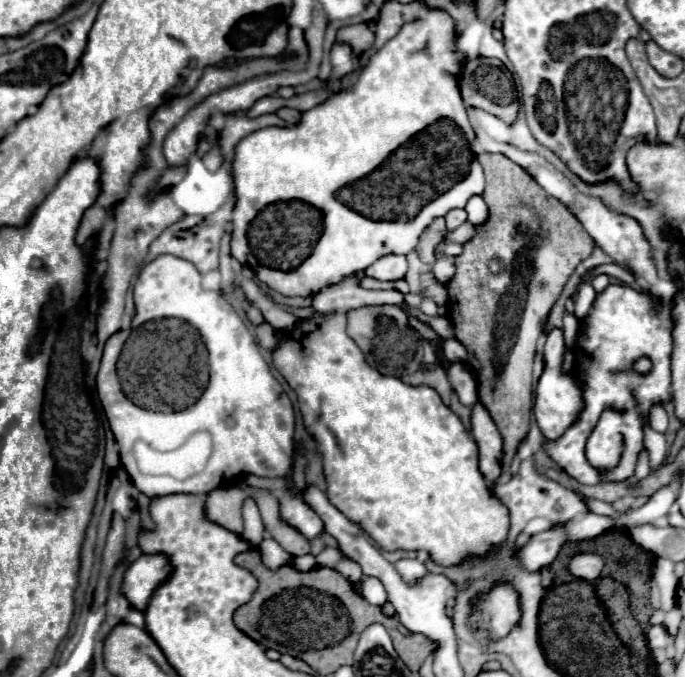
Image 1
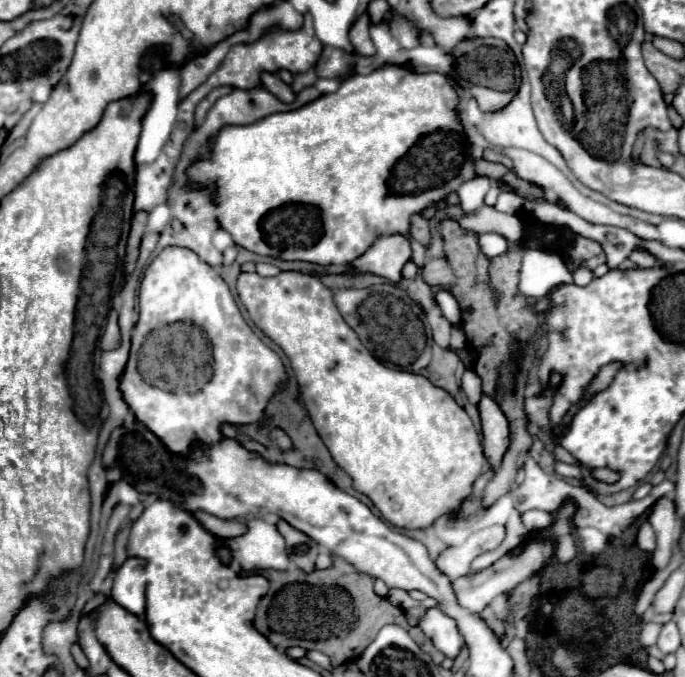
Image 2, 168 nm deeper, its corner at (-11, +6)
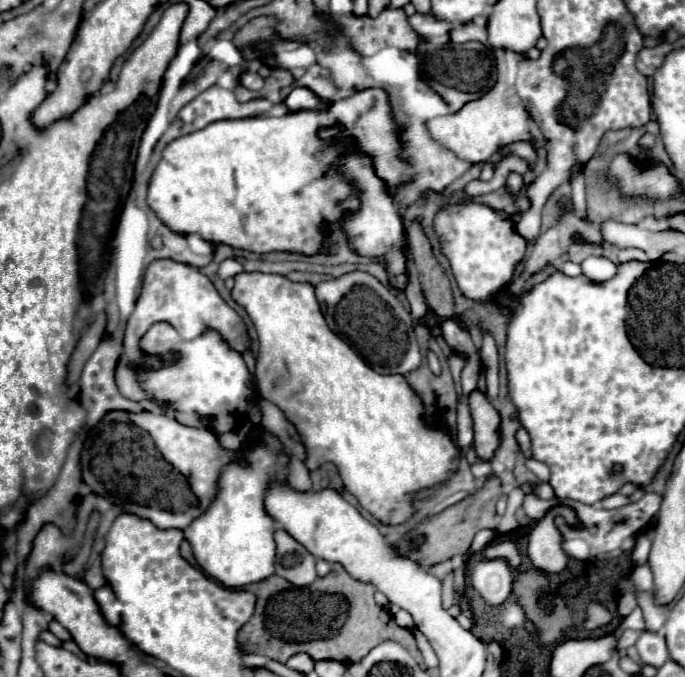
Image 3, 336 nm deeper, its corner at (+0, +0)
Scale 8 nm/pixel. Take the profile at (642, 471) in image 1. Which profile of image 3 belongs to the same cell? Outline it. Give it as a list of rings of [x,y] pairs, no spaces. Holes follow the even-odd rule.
[[[615,493],[602,501],[602,507],[604,509],[615,509],[621,506],[624,506],[630,502],[627,496],[622,495],[621,493]]]

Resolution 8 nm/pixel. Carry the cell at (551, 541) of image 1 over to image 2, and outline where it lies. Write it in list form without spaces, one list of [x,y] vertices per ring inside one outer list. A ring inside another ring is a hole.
[[[533,541],[529,543],[519,555],[503,555],[495,565],[491,565],[489,569],[477,573],[475,577],[459,577],[453,581],[457,599],[461,601],[461,605],[471,611],[471,613],[481,613],[485,609],[485,605],[489,605],[495,597],[513,591],[519,583],[523,583],[525,579],[529,579],[533,573],[537,573],[543,563],[547,561],[547,551],[551,551],[551,547],[547,547],[547,543],[543,541]]]

